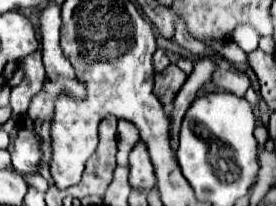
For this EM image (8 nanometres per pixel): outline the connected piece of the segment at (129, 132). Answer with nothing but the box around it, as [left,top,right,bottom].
[118,119,138,165]

